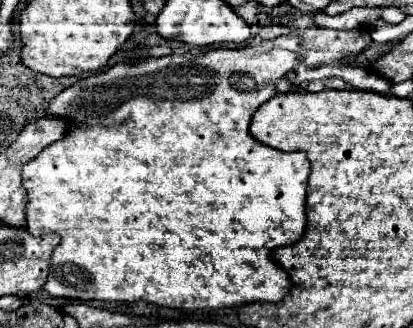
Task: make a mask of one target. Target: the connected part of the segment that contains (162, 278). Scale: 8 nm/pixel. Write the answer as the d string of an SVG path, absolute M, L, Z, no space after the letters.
M359 26L353 30L325 30L325 28L295 28L289 36L279 36L273 40L263 40L255 46L245 48L213 48L199 56L187 54L169 54L163 58L143 58L137 62L119 62L109 70L95 72L91 76L81 78L77 84L65 88L57 94L47 114L65 114L73 120L73 130L67 138L49 144L35 160L23 166L23 186L29 194L27 204L27 228L31 234L47 234L59 232L61 244L55 248L51 256L51 270L45 284L45 290L55 298L71 298L71 300L105 300L105 302L137 302L147 300L165 308L179 310L205 310L205 308L237 308L251 302L279 302L289 290L293 290L289 274L273 260L273 250L283 244L295 244L305 234L305 192L307 192L307 176L309 176L309 160L303 150L281 152L271 146L261 144L251 138L249 122L259 104L265 104L277 94L277 80L285 78L297 62L303 62L307 68L319 66L349 66L347 58L357 58L373 44L371 30L367 26Z

